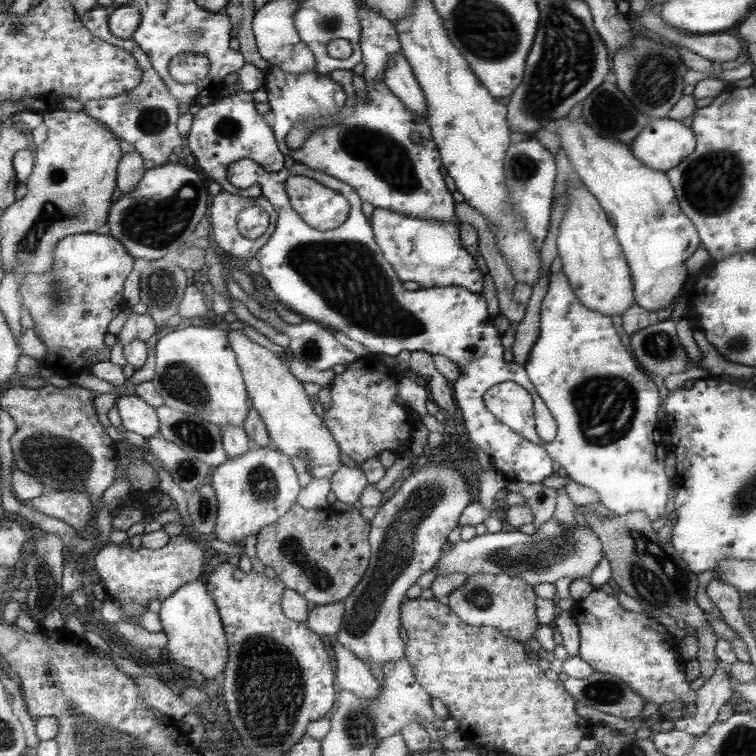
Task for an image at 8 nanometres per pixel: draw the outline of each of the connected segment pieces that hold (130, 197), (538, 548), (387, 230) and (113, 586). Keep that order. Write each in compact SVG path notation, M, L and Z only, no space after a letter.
M165 164L165 166L155 166L147 170L145 178L141 180L139 188L135 192L125 192L111 208L111 218L109 218L109 236L121 240L127 250L131 252L131 258L135 260L161 260L165 254L179 252L181 246L189 244L195 238L195 228L203 218L209 218L209 208L211 208L211 194L205 178L191 170L191 166L181 166L181 164Z
M551 518L533 536L525 536L521 532L509 532L509 534L497 532L497 534L475 536L469 542L459 540L451 544L451 550L441 554L435 580L441 576L453 576L453 574L465 574L467 578L475 574L491 574L491 576L509 574L509 576L519 576L529 586L555 584L555 580L563 576L577 578L577 580L581 576L589 576L601 556L603 556L603 544L595 534L589 534L583 528L563 530Z
M375 208L371 222L383 258L393 266L403 282L417 282L421 288L469 288L471 294L481 294L485 276L477 270L473 254L459 244L459 226L455 220L431 220L405 216L389 208Z
M187 534L173 536L171 542L161 550L149 550L149 548L135 550L131 548L131 544L121 544L121 546L107 544L95 556L97 574L103 582L107 598L119 604L123 622L135 626L139 626L137 618L149 612L149 604L153 600L159 600L163 604L167 598L175 596L179 588L183 588L189 582L195 582L203 572L203 564L205 564L205 552L197 544L189 542Z

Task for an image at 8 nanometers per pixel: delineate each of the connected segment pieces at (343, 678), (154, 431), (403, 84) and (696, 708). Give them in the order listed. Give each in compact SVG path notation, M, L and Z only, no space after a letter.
M335 640L335 654L337 654L339 690L349 690L367 702L377 702L381 686L373 676L373 672L369 670L367 662L337 640Z
M119 396L117 398L119 404L119 414L121 414L121 422L125 426L125 430L137 432L145 438L155 438L161 432L161 418L159 418L159 410L155 406L151 406L147 400L143 400L141 396Z
M393 54L385 60L385 78L383 84L397 96L401 98L401 102L417 116L421 116L423 120L427 120L425 116L425 98L423 92L413 76L411 66L405 62L405 58L401 54Z
M719 662L709 682L703 682L703 686L697 690L697 700L693 702L691 710L681 720L673 722L673 730L677 728L687 732L691 738L699 738L711 728L711 724L717 722L721 706L725 706L725 702L733 694L725 668L727 666Z

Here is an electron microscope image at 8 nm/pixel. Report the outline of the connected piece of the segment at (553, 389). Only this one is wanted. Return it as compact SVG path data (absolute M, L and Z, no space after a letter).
M563 272L553 274L549 278L549 288L541 304L539 338L533 344L533 350L523 366L531 384L535 384L539 398L547 404L551 416L557 422L557 436L549 444L537 438L539 434L535 428L533 398L523 386L515 382L503 382L489 388L483 394L485 406L515 434L527 438L529 442L535 442L537 446L543 446L551 460L555 460L555 464L565 470L571 482L583 488L593 488L605 510L611 510L615 516L625 516L629 512L645 512L647 520L653 524L665 512L665 500L669 490L669 480L663 472L663 460L667 452L665 444L661 444L661 438L657 436L657 388L651 380L647 380L645 374L639 372L635 360L631 362L629 352L623 348L617 330L613 328L615 324L611 324L611 320L605 314L589 310L581 304Z

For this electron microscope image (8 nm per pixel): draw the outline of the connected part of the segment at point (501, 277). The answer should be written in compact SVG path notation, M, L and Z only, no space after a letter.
M467 202L455 204L455 212L457 212L459 224L471 224L477 230L477 236L479 236L479 252L481 252L485 264L487 264L489 276L495 282L501 314L505 318L509 318L511 322L521 322L525 318L527 306L523 306L521 302L515 302L513 300L513 288L515 288L517 282L513 278L509 266L505 264L505 260L495 252L493 234L487 230L485 216L479 210L475 210L473 206L469 206Z

